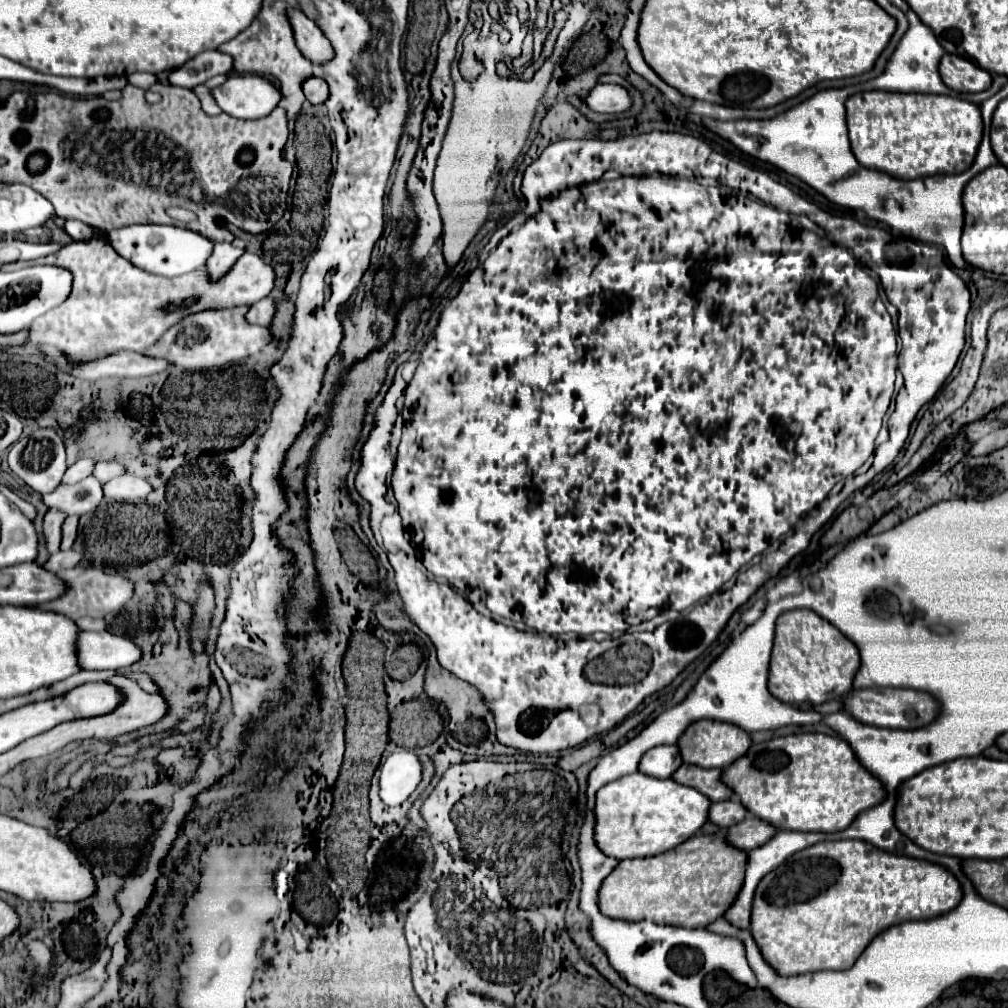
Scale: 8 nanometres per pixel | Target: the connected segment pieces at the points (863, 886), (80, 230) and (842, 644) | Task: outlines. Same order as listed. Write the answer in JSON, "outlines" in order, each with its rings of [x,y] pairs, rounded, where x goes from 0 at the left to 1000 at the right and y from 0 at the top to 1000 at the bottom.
{"outlines":[[[[854,833],[813,835],[783,849],[775,859],[755,871],[747,889],[745,929],[759,954],[773,968],[791,968],[811,962],[844,960],[858,938],[872,925],[900,913],[920,913],[945,903],[953,893],[953,879],[936,859],[888,849]]],[[[64,218],[64,230],[66,230],[66,232],[70,234],[70,238],[74,238],[74,240],[84,240],[84,238],[94,236],[94,234],[100,232],[96,226],[88,224],[88,222],[80,220],[80,218]]],[[[785,605],[785,607],[779,607],[771,613],[769,639],[767,639],[767,647],[765,647],[763,677],[761,677],[763,687],[771,694],[775,694],[779,698],[795,698],[795,696],[816,698],[820,694],[834,692],[846,683],[846,673],[848,673],[850,663],[852,663],[850,641],[840,631],[836,631],[826,619],[816,615],[809,607],[805,607],[805,605]]]]}

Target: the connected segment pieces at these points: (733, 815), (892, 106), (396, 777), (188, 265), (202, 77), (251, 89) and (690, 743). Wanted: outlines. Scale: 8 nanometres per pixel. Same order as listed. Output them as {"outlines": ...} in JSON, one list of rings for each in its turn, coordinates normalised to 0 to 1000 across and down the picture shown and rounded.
{"outlines":[[[[723,792],[723,794],[703,800],[703,815],[707,815],[713,821],[721,821],[721,819],[735,815],[735,810],[739,810],[739,808],[741,808],[741,804],[735,800],[735,796],[731,792]]],[[[866,89],[842,95],[838,107],[842,141],[852,163],[896,179],[959,169],[967,159],[975,133],[971,107],[959,99],[936,93]]],[[[406,744],[392,746],[378,760],[376,792],[384,800],[396,800],[406,792],[416,774],[418,774],[418,758],[414,750]]],[[[136,222],[126,224],[126,258],[136,266],[148,268],[150,272],[158,274],[178,274],[201,264],[209,252],[211,240],[199,236],[199,232],[191,232],[189,228],[176,226],[176,224],[148,224]]],[[[205,50],[205,52],[195,54],[193,58],[189,58],[176,69],[172,69],[168,73],[168,81],[172,85],[182,85],[182,87],[191,89],[193,85],[201,83],[209,75],[227,73],[229,67],[231,67],[231,60],[225,54],[221,54],[217,50]]],[[[251,73],[227,75],[209,95],[223,113],[241,119],[261,117],[279,99],[279,91],[267,79]]],[[[691,714],[684,718],[672,736],[676,754],[680,758],[689,758],[695,762],[713,762],[713,764],[717,764],[719,760],[723,760],[723,756],[729,756],[735,748],[739,748],[743,738],[745,736],[741,726],[735,726],[733,720],[713,714]]]]}

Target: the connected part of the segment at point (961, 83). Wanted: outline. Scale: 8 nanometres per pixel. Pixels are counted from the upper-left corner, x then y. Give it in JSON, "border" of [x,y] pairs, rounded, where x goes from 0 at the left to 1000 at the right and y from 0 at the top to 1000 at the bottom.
{"border":[[[938,54],[932,62],[934,79],[947,91],[975,91],[983,85],[983,73],[949,54]]]}

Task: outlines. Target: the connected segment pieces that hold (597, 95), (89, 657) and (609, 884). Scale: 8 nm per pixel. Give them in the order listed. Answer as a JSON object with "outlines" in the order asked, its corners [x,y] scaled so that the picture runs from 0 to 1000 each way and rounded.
{"outlines":[[[[593,82],[586,93],[580,95],[580,103],[588,111],[614,113],[626,105],[626,97],[614,84]]],[[[78,627],[74,645],[82,665],[118,665],[140,653],[130,635],[110,627]]],[[[717,825],[691,827],[689,831],[680,833],[676,839],[670,839],[652,849],[614,855],[612,861],[596,877],[592,887],[592,899],[598,909],[620,915],[646,913],[650,917],[662,917],[674,921],[699,921],[703,915],[715,911],[717,905],[723,901],[723,897],[729,893],[737,877],[739,853],[741,847],[737,843],[727,843],[727,839],[719,837]]]]}

